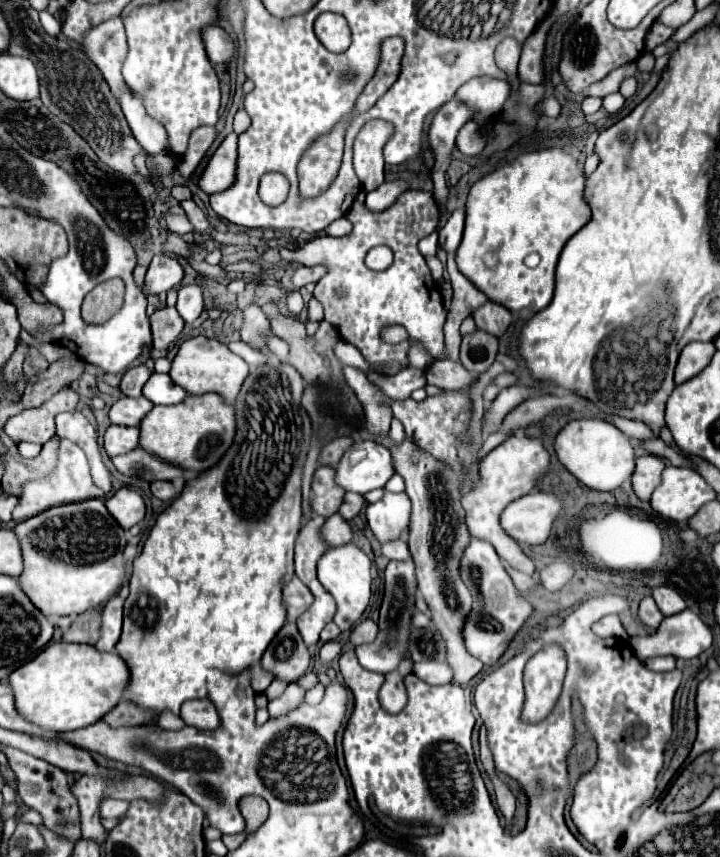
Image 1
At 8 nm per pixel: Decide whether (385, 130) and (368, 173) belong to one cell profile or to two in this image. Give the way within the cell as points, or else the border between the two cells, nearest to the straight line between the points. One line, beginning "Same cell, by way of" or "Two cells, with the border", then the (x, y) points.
Same cell, by way of (368, 161)

